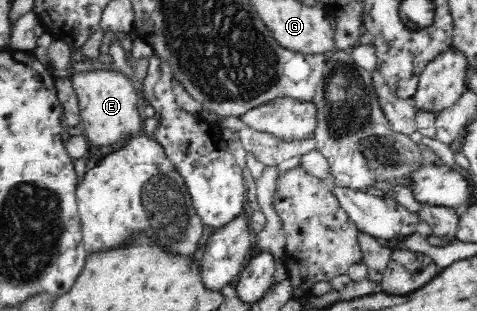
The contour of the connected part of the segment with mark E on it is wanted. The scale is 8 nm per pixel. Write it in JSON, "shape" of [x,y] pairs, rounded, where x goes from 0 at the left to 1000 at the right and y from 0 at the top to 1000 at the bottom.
{"shape":[[[241,222],[153,225],[147,241],[149,280],[164,312],[174,434],[191,453],[191,466],[214,473],[254,460],[300,408],[291,367],[296,302],[283,251]]]}

